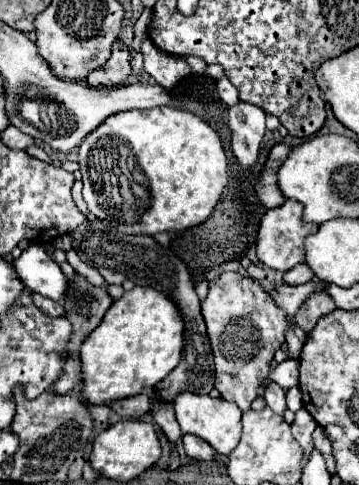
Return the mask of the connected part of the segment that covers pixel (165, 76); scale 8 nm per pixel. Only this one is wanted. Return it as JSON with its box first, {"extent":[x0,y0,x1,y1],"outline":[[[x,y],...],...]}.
{"extent":[141,40,191,90],"outline":[[[151,40],[143,42],[141,52],[143,52],[145,72],[149,76],[153,76],[155,82],[159,86],[163,86],[165,90],[171,90],[179,80],[183,80],[185,76],[191,74],[191,66],[183,58],[165,54],[163,50],[155,48]]]}

